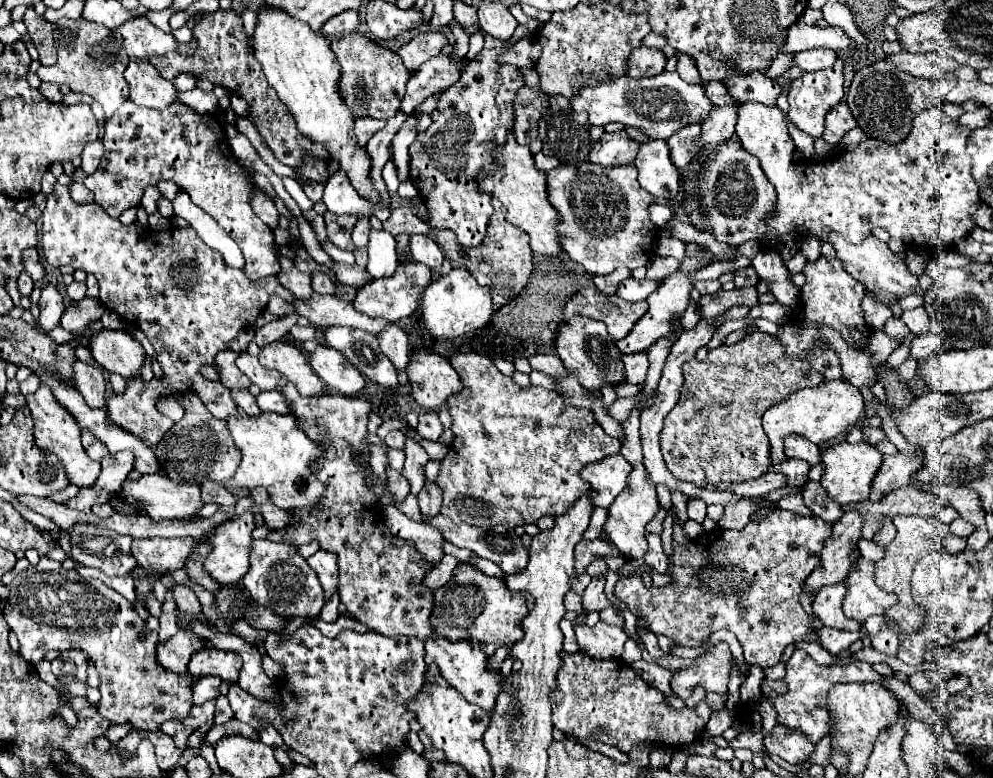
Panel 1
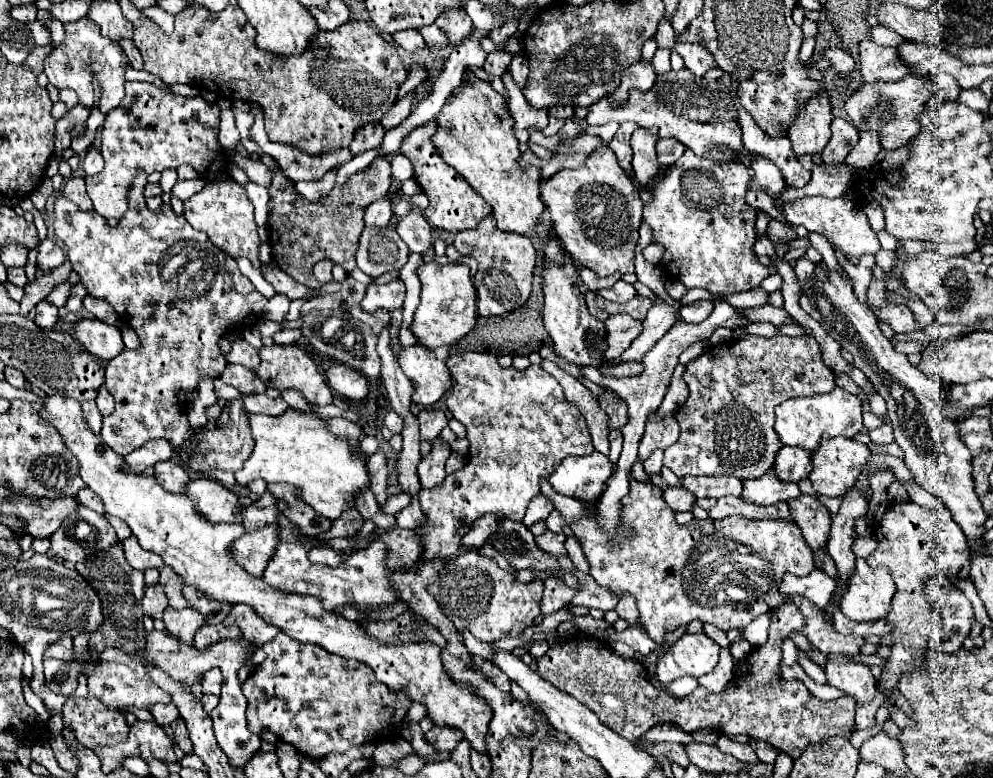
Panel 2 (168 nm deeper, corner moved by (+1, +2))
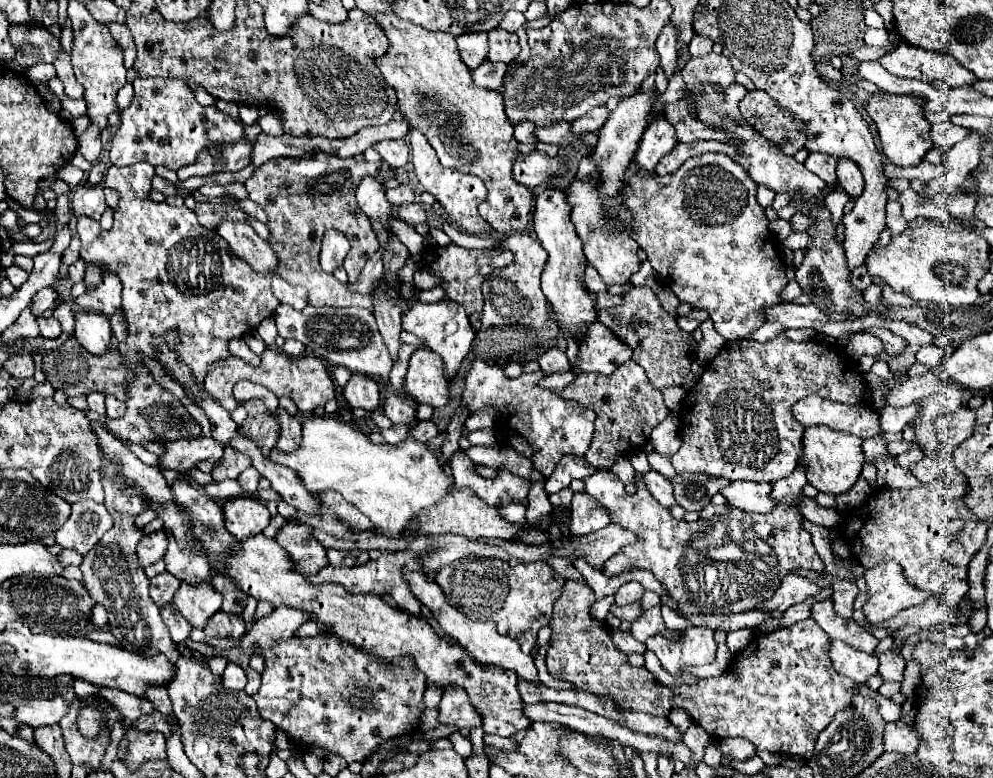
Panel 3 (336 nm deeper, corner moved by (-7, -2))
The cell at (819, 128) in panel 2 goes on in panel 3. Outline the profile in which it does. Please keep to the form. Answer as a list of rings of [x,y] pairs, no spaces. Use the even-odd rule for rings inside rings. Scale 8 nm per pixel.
[[[810,153],[804,163],[812,173],[816,173],[820,179],[826,181],[828,193],[832,191],[836,183],[836,161],[838,161],[836,157],[830,157],[826,153]]]

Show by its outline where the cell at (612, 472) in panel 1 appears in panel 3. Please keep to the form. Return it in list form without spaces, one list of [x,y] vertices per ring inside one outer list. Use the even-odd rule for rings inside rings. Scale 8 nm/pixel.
[[[566,455],[558,461],[554,473],[550,475],[550,479],[546,481],[544,489],[546,493],[556,493],[560,489],[566,489],[570,485],[570,481],[574,479],[586,479],[594,473],[592,465],[588,465],[584,461],[584,457],[576,457],[576,455]]]

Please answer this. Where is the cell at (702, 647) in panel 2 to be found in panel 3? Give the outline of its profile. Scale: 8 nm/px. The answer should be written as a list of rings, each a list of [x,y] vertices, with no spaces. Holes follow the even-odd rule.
[[[688,627],[680,643],[654,635],[646,641],[646,647],[658,655],[662,667],[674,677],[682,677],[686,667],[702,667],[716,661],[714,631],[708,627]]]

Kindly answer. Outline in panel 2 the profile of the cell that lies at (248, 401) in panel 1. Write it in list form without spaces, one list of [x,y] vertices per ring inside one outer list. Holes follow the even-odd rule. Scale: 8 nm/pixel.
[[[244,395],[244,409],[248,413],[264,413],[264,415],[282,415],[288,409],[288,403],[278,397],[270,399],[268,395]]]

